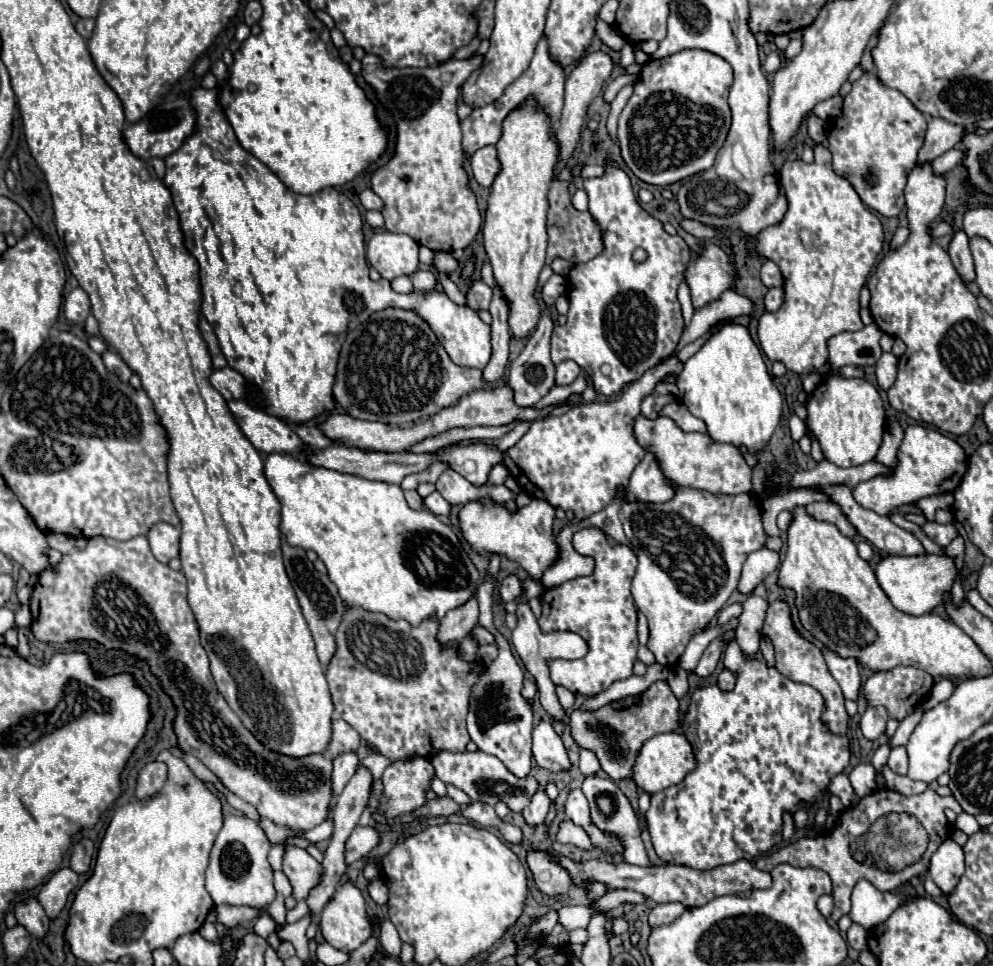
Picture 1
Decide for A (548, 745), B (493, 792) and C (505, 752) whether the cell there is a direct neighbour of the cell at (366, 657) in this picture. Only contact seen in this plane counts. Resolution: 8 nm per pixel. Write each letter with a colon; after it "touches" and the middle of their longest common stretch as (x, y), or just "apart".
A: apart
B: touches (447, 750)
C: touches (468, 705)

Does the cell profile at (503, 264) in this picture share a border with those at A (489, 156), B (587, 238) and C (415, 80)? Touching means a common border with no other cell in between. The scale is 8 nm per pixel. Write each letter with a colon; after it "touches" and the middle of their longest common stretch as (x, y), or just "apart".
A: touches (500, 166)
B: touches (546, 220)
C: touches (480, 227)

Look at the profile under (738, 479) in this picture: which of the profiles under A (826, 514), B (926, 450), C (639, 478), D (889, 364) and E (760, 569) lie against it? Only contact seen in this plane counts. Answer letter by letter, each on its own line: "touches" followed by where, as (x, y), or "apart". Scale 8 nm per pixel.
A: apart
B: apart
C: touches (661, 468)
D: apart
E: apart

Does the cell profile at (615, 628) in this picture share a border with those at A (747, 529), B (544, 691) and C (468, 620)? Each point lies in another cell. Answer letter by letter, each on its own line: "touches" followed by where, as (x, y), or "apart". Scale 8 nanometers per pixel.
A: touches (581, 554)
B: touches (561, 658)
C: apart

